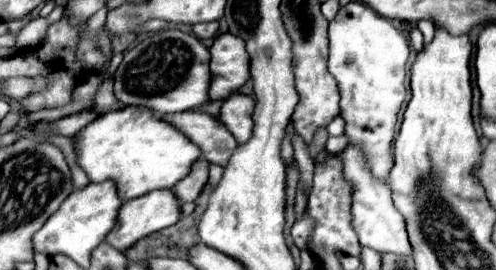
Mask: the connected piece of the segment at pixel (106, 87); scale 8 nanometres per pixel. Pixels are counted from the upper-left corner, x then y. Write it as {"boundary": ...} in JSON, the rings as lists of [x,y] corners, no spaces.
{"boundary":[[[106,81],[98,93],[96,93],[96,99],[94,99],[94,111],[98,113],[108,113],[108,111],[114,111],[114,109],[120,109],[122,105],[116,101],[114,93],[112,93],[112,81]]]}

